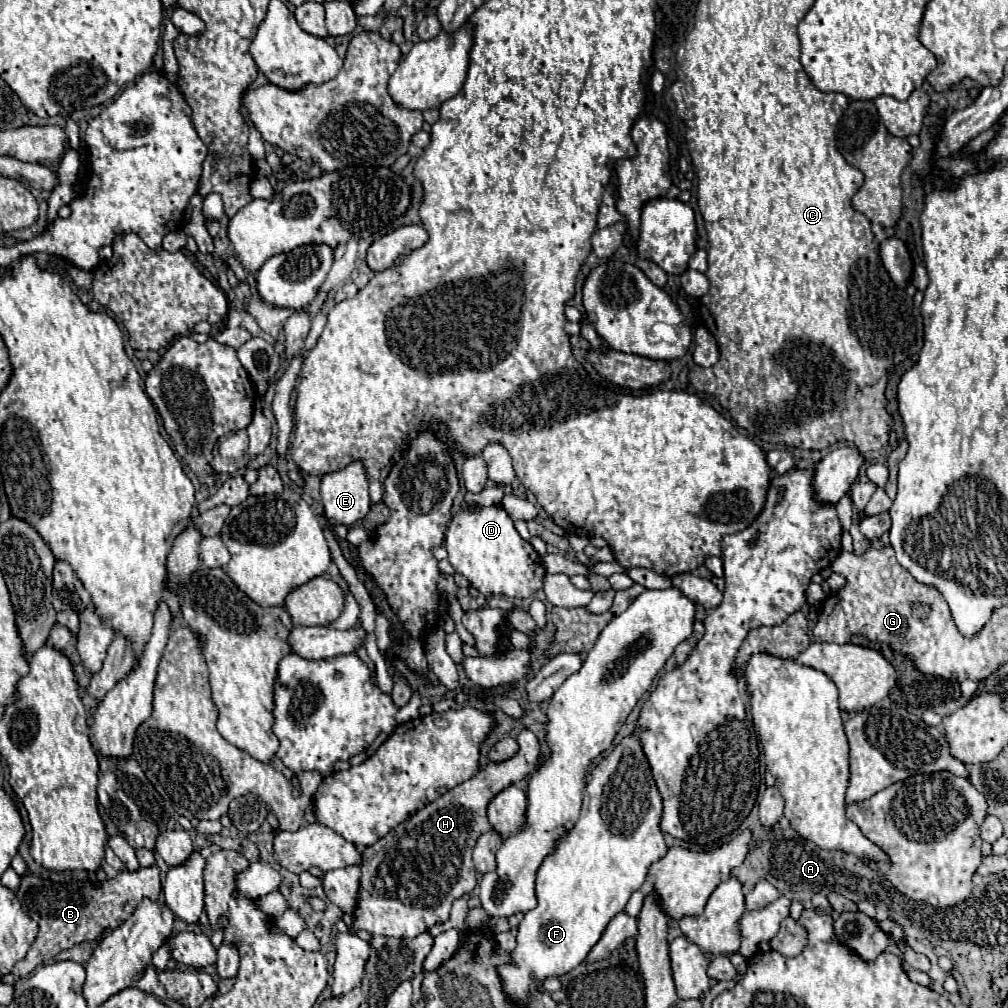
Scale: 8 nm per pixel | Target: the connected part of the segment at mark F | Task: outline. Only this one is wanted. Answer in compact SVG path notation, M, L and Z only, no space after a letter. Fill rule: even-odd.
M631 734L589 770L579 820L559 838L555 850L537 870L539 904L519 924L517 948L511 952L513 964L499 966L509 998L527 1002L543 978L559 978L585 960L609 920L643 886L647 866L665 856L667 846L659 828L661 812L661 796L641 740Z

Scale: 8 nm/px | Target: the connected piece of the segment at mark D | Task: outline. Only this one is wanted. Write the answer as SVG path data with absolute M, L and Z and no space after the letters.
M489 506L477 512L459 510L445 534L447 560L457 574L465 576L481 594L503 594L509 598L529 598L543 588L545 566L533 546L519 536L503 506Z

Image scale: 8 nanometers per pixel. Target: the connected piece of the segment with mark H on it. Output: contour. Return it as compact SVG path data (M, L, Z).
M523 730L517 740L521 748L513 758L481 768L473 778L457 784L363 850L363 878L351 932L367 930L369 934L415 938L435 926L437 920L445 922L453 900L475 888L477 872L471 852L477 838L491 830L487 804L501 790L529 776L541 760L541 744L531 730Z

